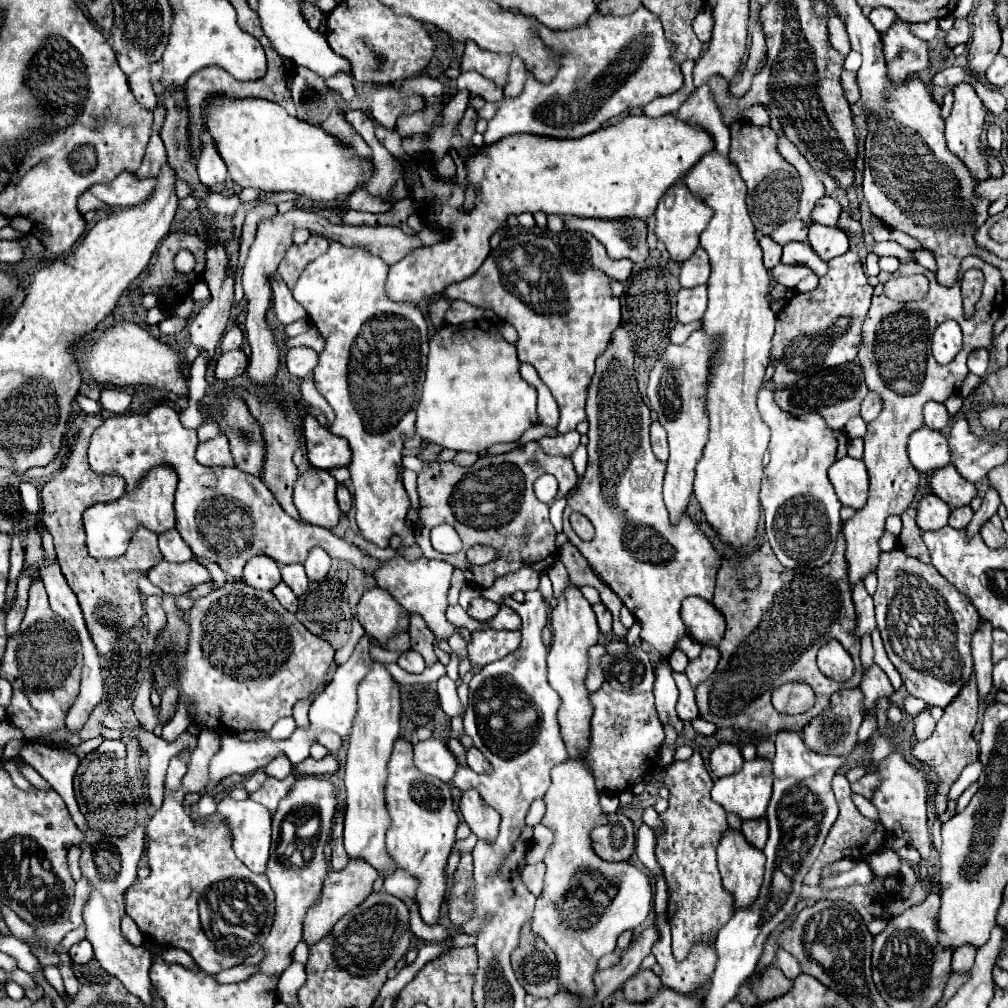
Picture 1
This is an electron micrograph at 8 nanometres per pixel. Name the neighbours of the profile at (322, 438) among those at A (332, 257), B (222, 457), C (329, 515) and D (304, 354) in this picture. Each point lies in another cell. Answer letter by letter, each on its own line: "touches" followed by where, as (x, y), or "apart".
A: touches (345, 440)
B: apart
C: touches (319, 468)
D: apart

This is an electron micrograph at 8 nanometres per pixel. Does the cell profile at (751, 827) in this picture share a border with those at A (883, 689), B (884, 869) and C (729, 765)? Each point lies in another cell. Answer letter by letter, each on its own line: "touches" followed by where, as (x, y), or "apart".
A: apart
B: apart
C: apart

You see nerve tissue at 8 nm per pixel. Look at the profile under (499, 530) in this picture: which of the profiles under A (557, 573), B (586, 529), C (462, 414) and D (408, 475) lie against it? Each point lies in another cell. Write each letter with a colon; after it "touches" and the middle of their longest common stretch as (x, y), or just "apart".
A: touches (551, 565)
B: apart
C: touches (436, 444)
D: touches (417, 489)

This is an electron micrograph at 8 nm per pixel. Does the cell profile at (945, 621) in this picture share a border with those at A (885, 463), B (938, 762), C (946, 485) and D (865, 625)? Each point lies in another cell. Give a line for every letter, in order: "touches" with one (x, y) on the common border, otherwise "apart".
A: touches (878, 561)
B: touches (959, 691)
C: apart
D: touches (874, 613)

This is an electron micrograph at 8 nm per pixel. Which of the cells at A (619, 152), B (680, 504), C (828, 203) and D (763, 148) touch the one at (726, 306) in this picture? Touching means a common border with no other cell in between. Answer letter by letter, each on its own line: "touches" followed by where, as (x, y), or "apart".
A: touches (695, 163)
B: touches (707, 418)
C: apart
D: touches (746, 193)

